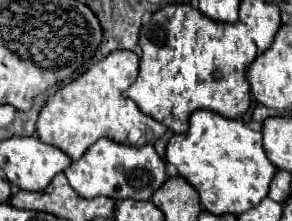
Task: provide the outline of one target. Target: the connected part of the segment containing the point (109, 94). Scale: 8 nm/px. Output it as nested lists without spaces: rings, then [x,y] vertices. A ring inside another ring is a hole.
[[[118,49],[116,53],[108,53],[104,59],[92,63],[80,77],[60,87],[54,95],[46,99],[36,121],[38,139],[62,149],[72,161],[78,161],[84,151],[100,137],[136,147],[154,143],[166,133],[166,127],[156,119],[144,115],[138,105],[126,95],[136,75],[138,55],[134,51]]]

